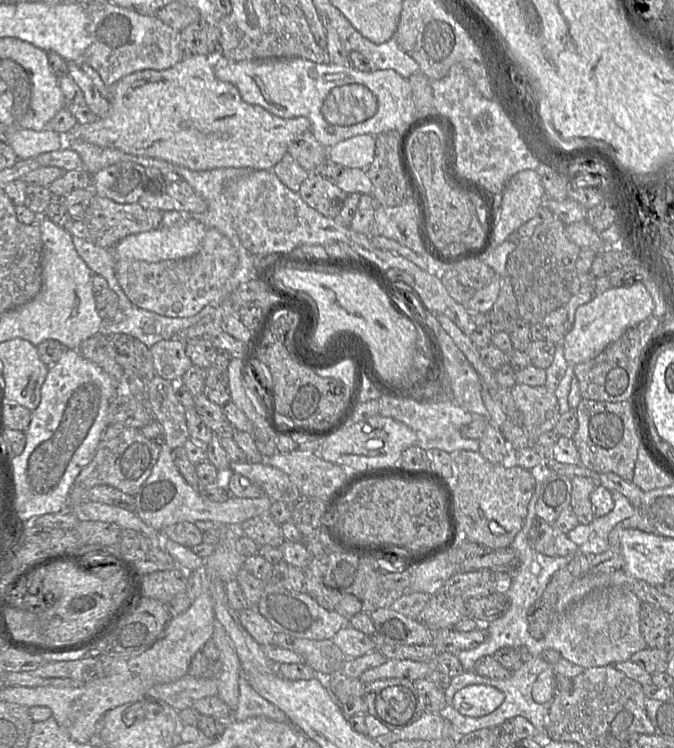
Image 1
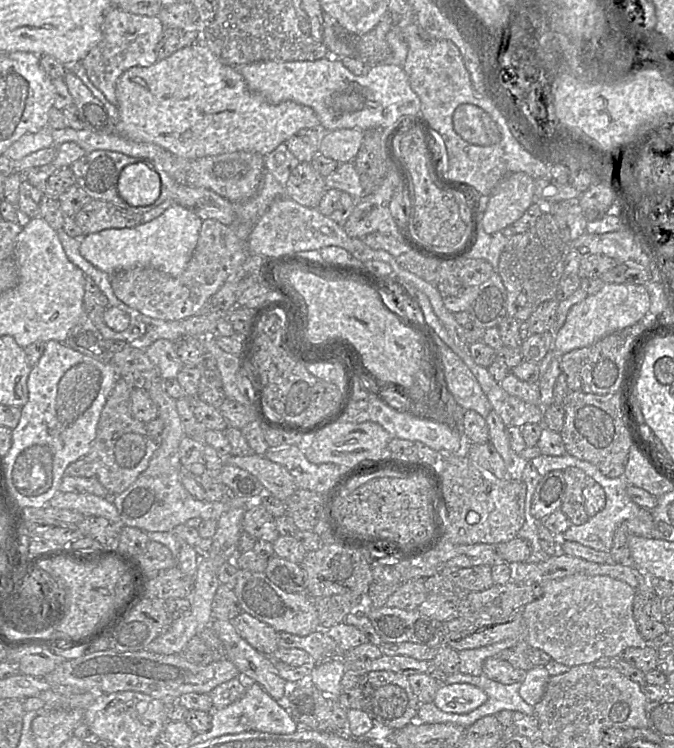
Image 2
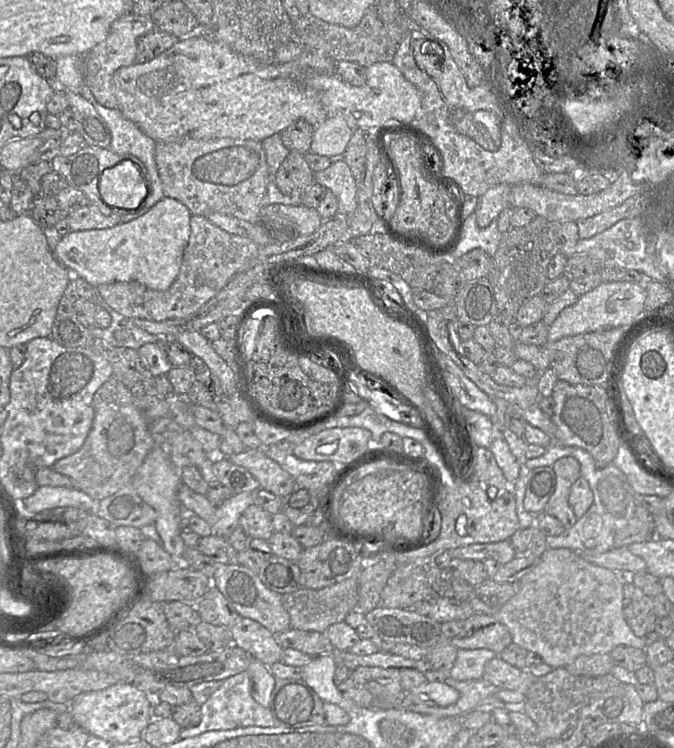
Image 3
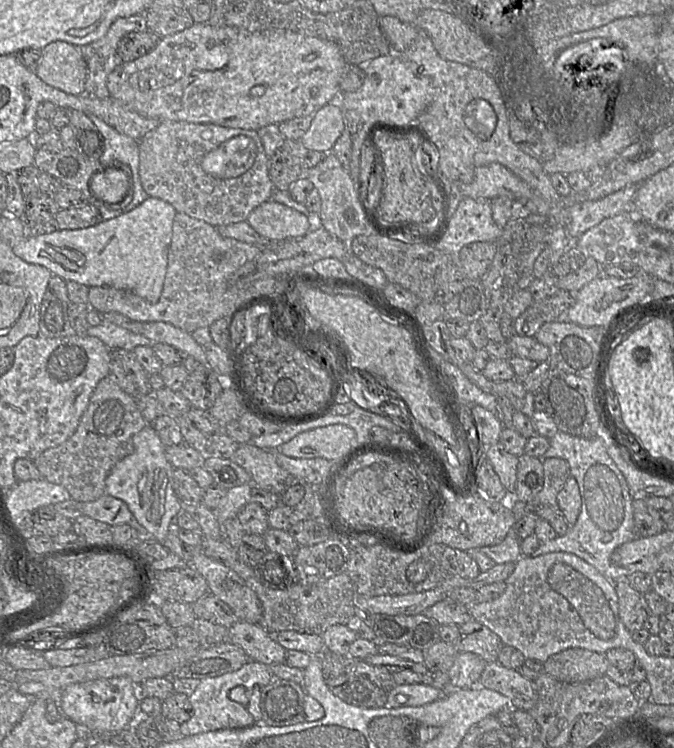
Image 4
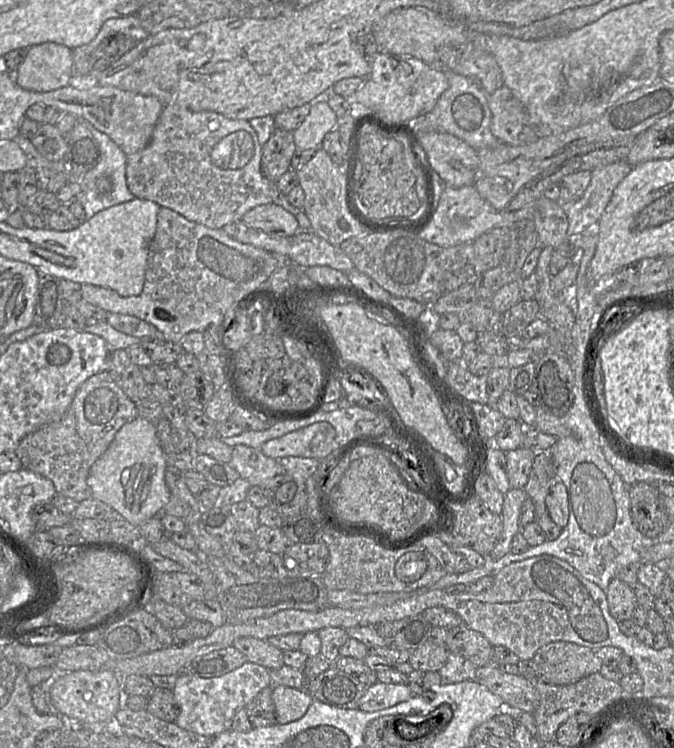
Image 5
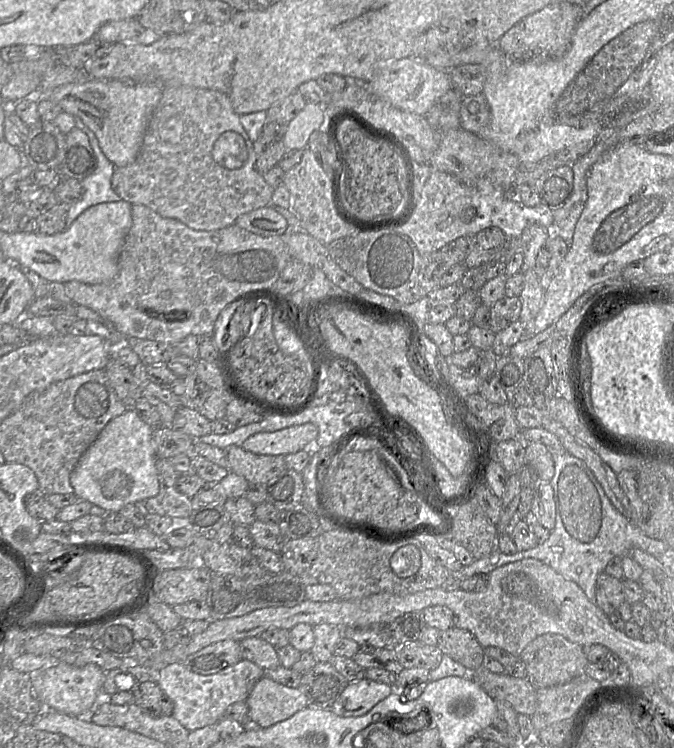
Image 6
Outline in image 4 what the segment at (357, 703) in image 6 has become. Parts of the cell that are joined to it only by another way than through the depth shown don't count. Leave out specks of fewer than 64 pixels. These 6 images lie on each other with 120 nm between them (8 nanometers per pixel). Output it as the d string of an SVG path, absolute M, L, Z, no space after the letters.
M423 683L395 685L387 696L384 707L421 706L440 698L442 691Z

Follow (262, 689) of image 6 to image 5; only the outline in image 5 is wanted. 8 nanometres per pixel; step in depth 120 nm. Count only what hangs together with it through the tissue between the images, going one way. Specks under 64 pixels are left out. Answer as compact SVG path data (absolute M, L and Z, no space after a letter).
M272 685L272 700L278 724L300 719L313 701L305 689L295 689L284 685Z

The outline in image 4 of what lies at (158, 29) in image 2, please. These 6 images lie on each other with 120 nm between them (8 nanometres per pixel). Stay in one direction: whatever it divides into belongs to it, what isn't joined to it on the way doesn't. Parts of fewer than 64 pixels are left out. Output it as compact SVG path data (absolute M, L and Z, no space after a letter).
M144 14L118 18L101 39L81 47L81 52L86 54L86 94L100 99L110 97L107 77L118 66L117 47L119 41L130 32L147 31Z

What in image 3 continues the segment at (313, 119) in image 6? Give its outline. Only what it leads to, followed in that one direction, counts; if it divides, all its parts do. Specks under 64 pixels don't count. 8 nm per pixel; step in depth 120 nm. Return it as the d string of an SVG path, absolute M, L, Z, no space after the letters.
M329 115L315 127L310 152L328 156L331 161L342 159L353 130L342 116Z

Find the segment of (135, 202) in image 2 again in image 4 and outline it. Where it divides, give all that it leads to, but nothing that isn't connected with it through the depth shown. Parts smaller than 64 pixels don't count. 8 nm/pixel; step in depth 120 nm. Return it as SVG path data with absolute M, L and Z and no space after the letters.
M107 167L93 175L90 189L96 198L108 209L121 209L133 198L130 177L122 169Z

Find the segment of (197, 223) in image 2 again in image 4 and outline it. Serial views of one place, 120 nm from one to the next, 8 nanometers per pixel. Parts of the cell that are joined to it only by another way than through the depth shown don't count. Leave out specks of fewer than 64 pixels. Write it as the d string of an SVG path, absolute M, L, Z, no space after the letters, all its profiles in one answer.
M148 197L131 211L95 226L25 237L12 246L12 251L25 262L43 266L66 282L126 290L155 303L163 290L176 214L171 204Z

